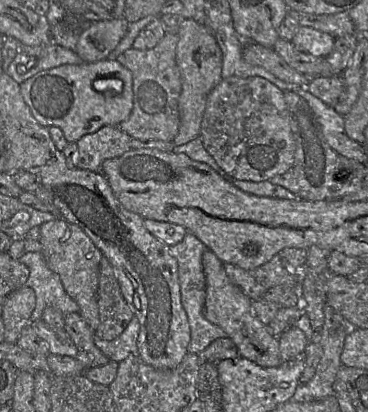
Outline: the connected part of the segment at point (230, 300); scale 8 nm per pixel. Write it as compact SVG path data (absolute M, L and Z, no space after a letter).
M209 249L202 255L202 266L206 280L204 317L222 328L233 340L239 356L249 359L262 367L277 367L284 359L280 353L278 336L264 325L252 312L252 301L228 278L224 263Z

